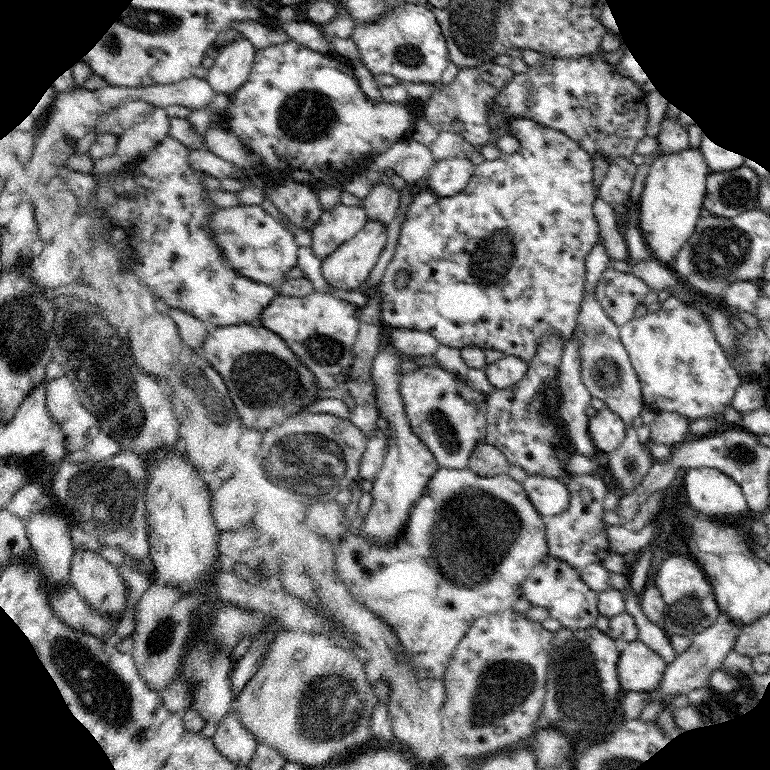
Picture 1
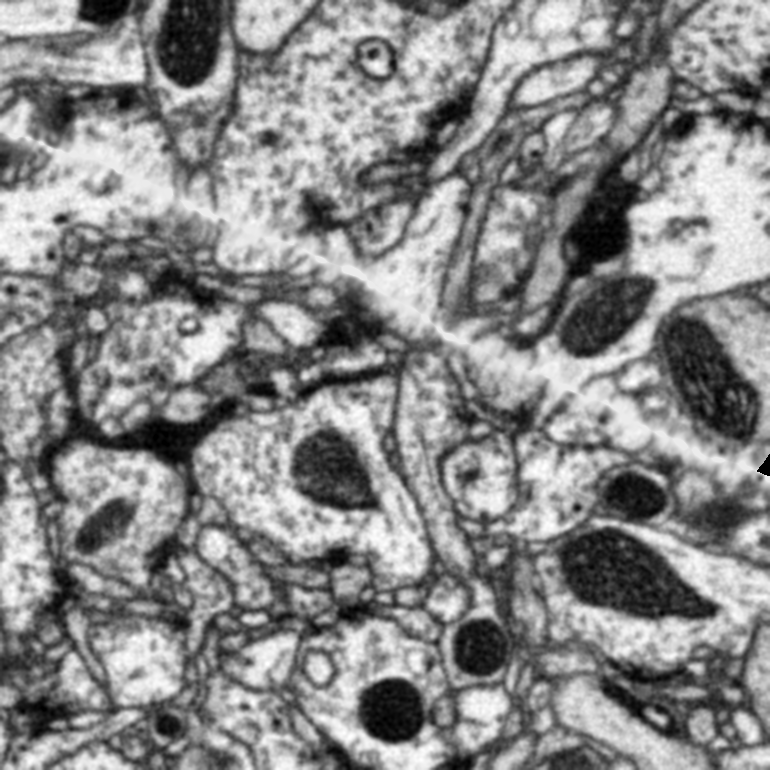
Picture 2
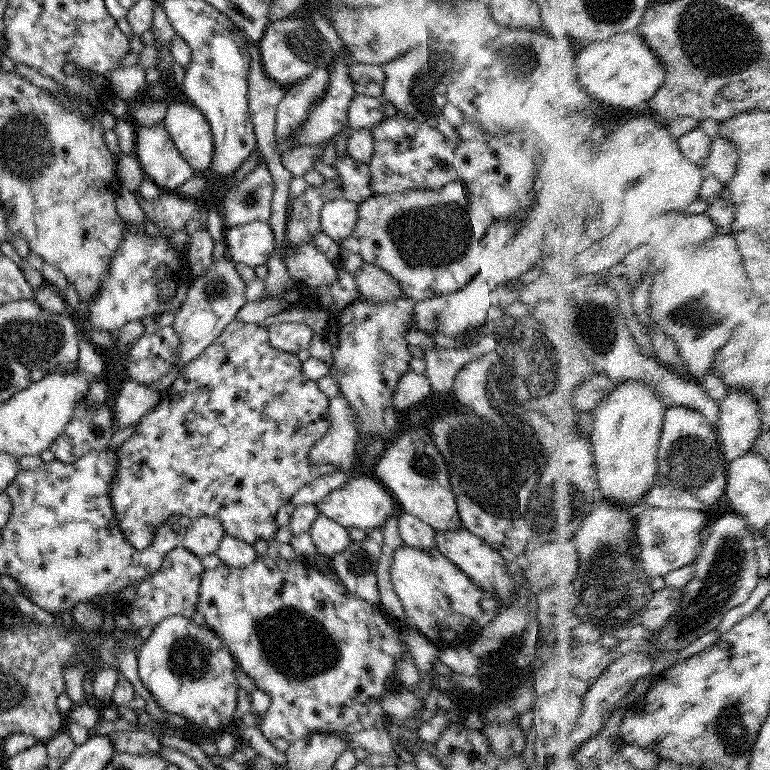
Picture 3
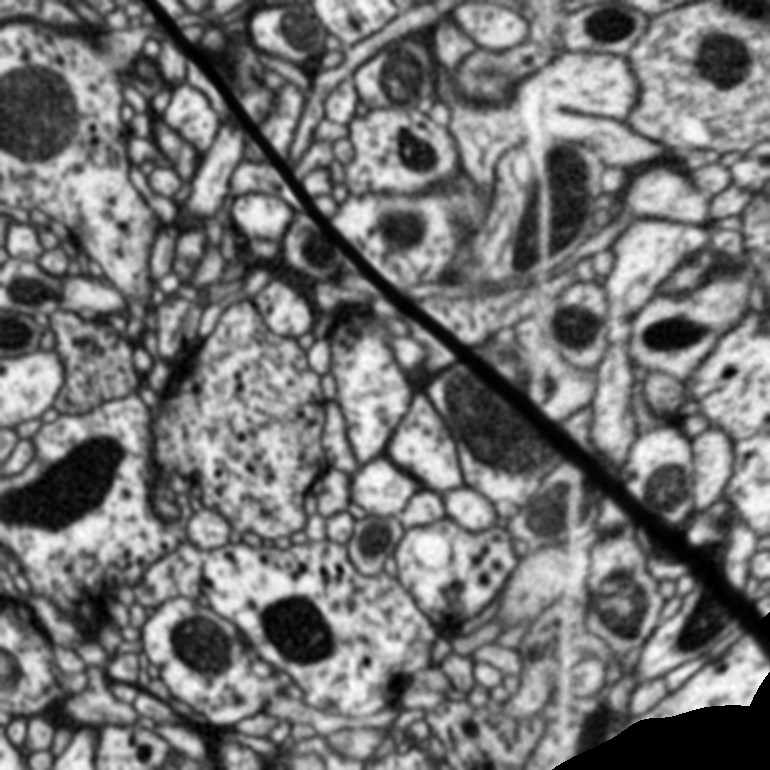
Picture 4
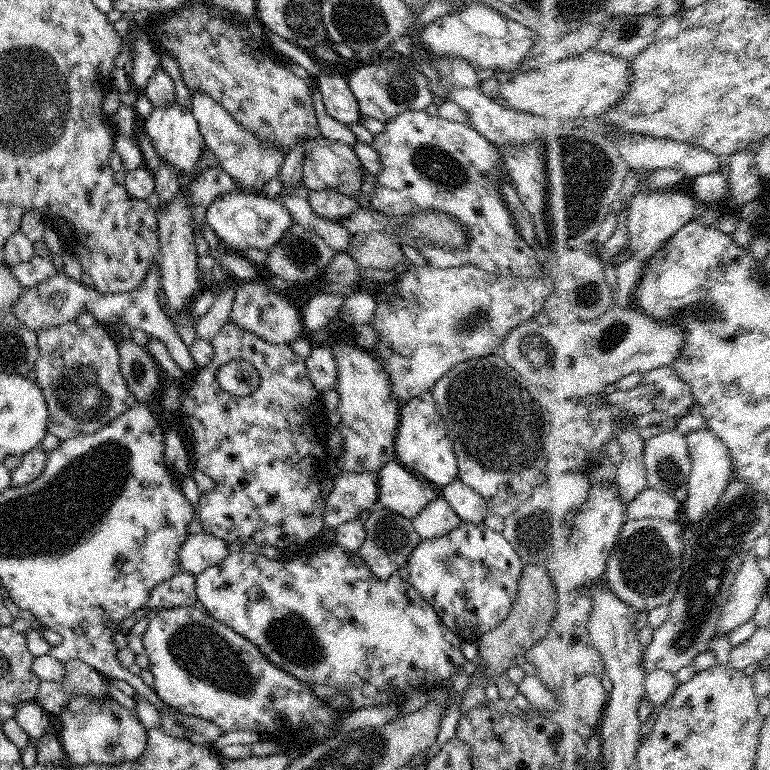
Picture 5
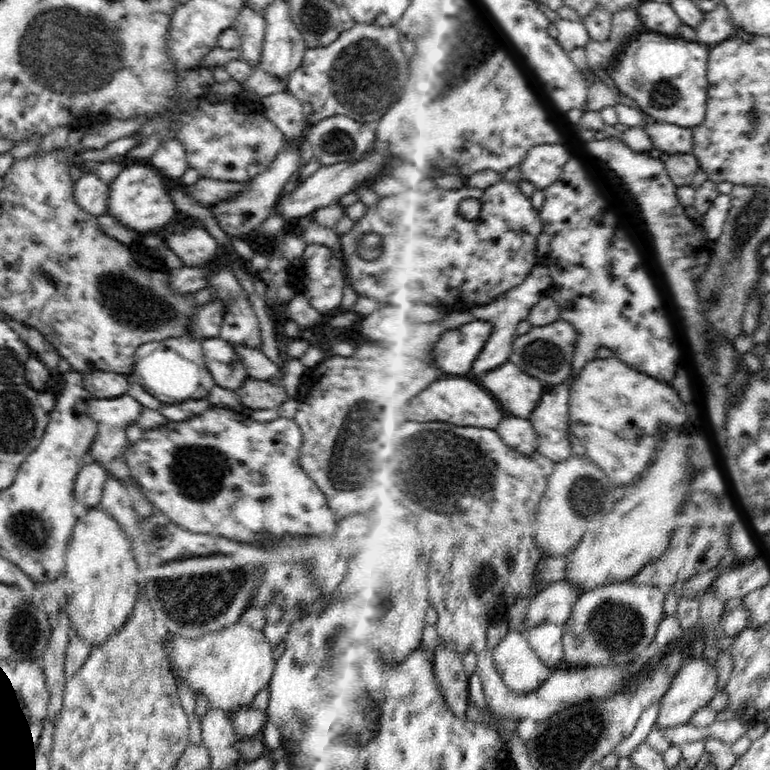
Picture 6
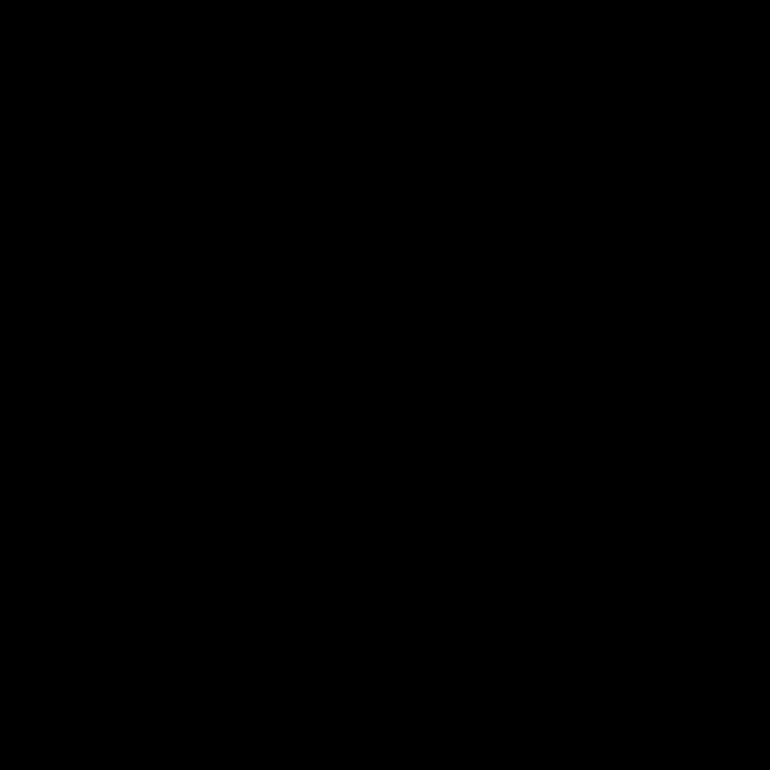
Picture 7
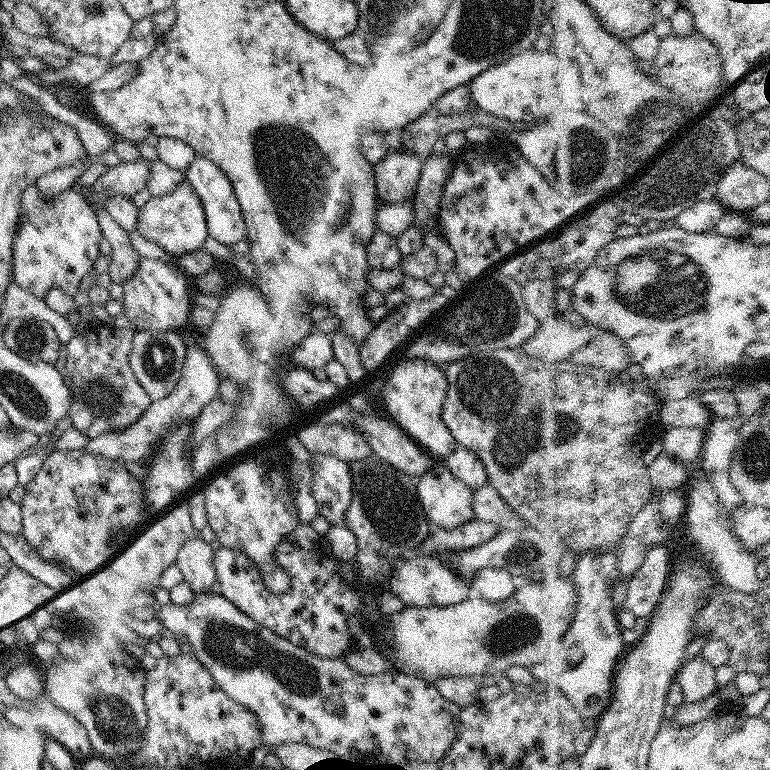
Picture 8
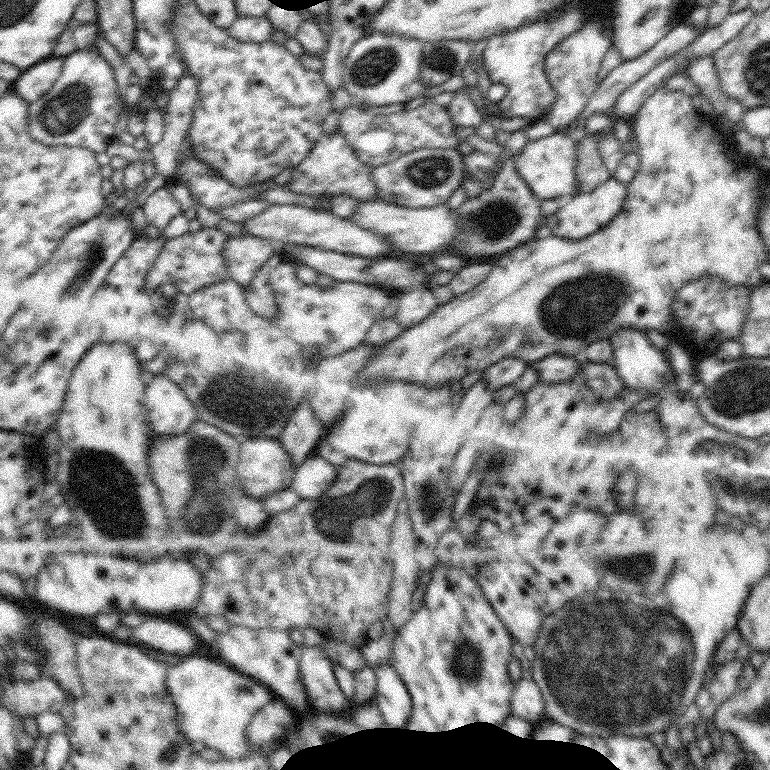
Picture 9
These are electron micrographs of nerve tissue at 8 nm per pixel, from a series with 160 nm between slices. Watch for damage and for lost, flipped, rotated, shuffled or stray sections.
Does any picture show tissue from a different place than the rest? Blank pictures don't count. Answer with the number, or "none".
2

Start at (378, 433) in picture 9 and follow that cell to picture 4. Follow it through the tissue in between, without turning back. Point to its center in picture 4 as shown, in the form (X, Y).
(419, 445)

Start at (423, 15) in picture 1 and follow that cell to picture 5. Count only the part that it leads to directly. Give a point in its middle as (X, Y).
(207, 671)

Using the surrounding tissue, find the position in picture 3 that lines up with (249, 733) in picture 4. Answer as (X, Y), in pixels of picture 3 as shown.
(248, 746)

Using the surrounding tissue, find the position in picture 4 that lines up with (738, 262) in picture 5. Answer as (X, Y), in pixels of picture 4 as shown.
(743, 267)

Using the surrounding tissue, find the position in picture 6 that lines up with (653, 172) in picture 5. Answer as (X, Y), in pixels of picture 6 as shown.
(210, 667)

